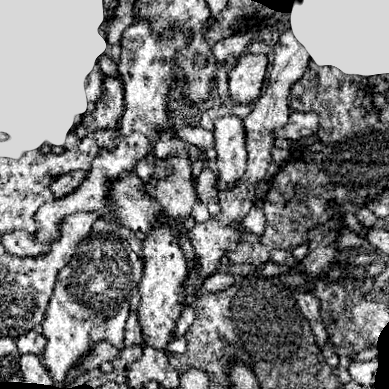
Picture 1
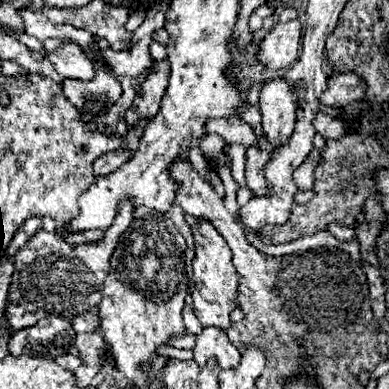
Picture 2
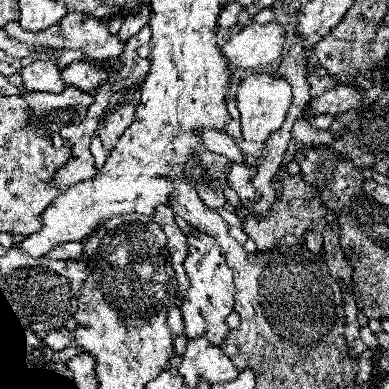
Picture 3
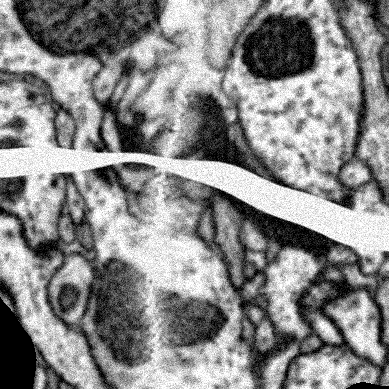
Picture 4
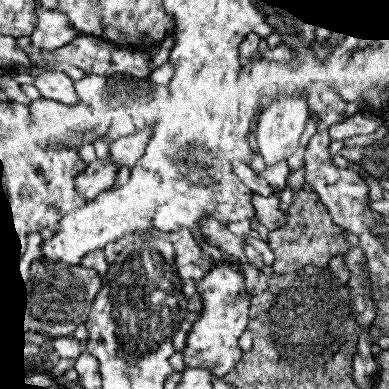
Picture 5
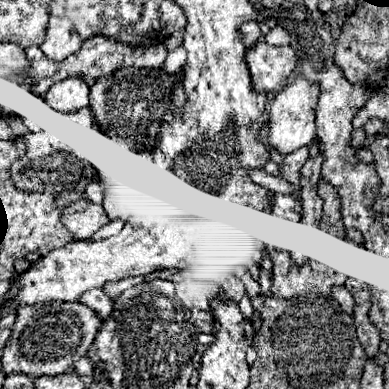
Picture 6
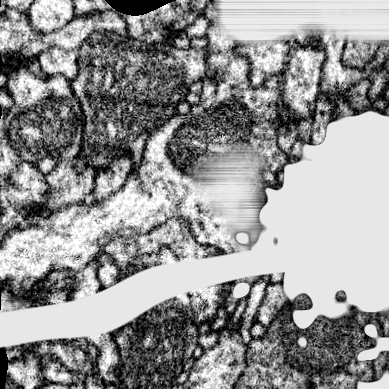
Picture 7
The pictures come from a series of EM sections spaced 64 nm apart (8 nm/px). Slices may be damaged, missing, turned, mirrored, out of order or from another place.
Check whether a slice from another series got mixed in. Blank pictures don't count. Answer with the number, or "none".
4

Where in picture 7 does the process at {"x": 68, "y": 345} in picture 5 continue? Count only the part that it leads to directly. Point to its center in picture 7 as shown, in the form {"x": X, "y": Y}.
{"x": 53, "y": 372}

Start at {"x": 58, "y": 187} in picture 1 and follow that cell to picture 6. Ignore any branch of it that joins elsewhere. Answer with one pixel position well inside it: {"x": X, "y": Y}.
{"x": 81, "y": 219}

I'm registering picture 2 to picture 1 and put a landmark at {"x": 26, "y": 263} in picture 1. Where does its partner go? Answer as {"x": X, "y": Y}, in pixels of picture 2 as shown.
{"x": 78, "y": 246}

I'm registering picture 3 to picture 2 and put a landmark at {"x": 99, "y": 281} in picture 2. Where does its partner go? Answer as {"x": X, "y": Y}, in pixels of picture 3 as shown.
{"x": 76, "y": 291}

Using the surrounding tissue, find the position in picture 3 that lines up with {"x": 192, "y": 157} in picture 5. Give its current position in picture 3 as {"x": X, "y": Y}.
{"x": 171, "y": 136}

